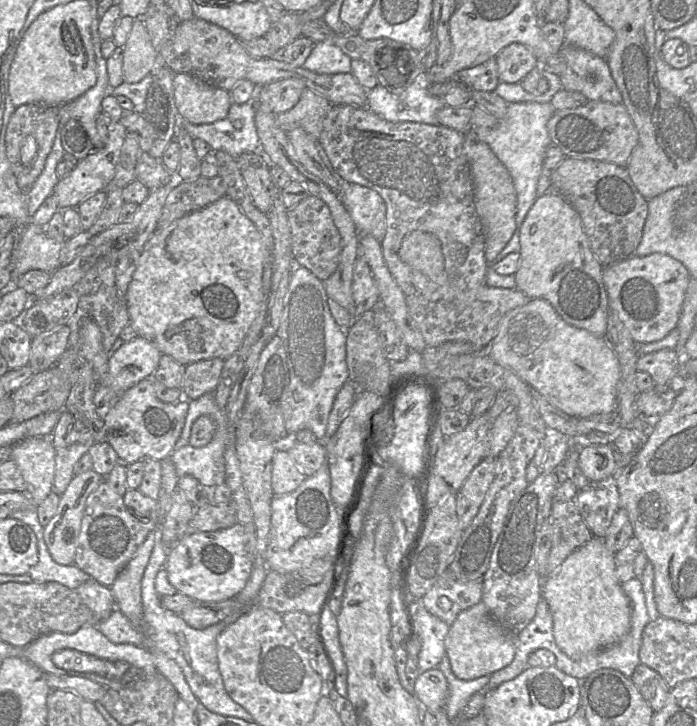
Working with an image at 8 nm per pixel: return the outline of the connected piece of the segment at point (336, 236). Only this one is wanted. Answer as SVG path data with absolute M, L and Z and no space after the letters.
M310 194L288 209L288 222L295 264L307 268L316 277L325 281L336 270L341 253L341 235L329 207L322 199Z

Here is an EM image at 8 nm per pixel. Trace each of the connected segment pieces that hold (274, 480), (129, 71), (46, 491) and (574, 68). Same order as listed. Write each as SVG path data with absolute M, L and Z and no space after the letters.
M278 446L272 460L271 486L274 496L286 495L296 490L306 476L291 458L284 446Z
M143 17L133 22L132 30L123 46L124 82L134 84L165 63L151 43Z
M51 436L24 438L11 446L11 458L25 482L26 494L34 505L43 502L53 491L55 449Z
M567 44L559 52L566 64L565 71L560 74L564 89L580 92L591 101L622 102L606 58Z

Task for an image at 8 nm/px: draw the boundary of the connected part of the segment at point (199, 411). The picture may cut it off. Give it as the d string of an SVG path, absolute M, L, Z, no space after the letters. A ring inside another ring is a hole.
M214 392L207 393L195 400L189 400L189 407L185 418L185 423L179 439L175 444L175 450L170 455L174 463L178 477L193 476L204 487L211 490L214 487L225 483L225 463L224 452L231 442L232 425L226 416L226 408L220 409L217 405ZM200 416L209 417L215 425L213 439L204 447L195 448L189 445L191 427Z

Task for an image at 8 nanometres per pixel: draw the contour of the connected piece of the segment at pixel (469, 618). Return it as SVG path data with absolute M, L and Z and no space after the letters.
M482 601L460 612L445 638L445 653L450 659L451 668L462 680L491 675L506 667L514 658L515 648L516 634L495 621Z

